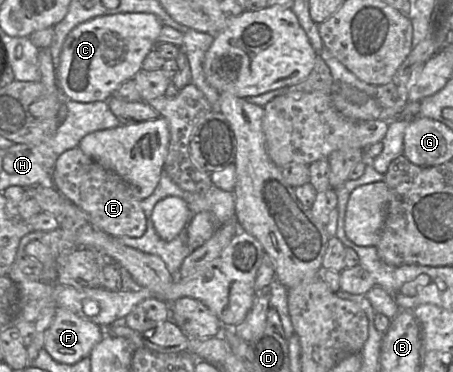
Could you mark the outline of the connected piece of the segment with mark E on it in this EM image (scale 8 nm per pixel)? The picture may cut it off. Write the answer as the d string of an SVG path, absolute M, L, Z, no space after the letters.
M79 147L69 149L59 156L52 172L51 184L80 208L94 227L113 237L140 237L146 230L147 219L138 190L84 154Z

